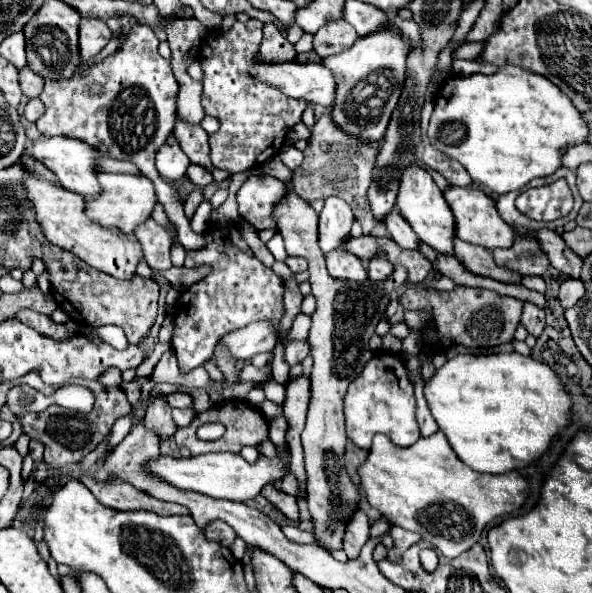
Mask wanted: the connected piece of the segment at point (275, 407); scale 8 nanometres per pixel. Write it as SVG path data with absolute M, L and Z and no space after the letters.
M265 400L265 402L259 406L259 410L263 412L263 416L265 416L267 420L273 420L273 418L277 418L277 416L283 414L283 406L281 406L281 404L269 404L269 400Z

